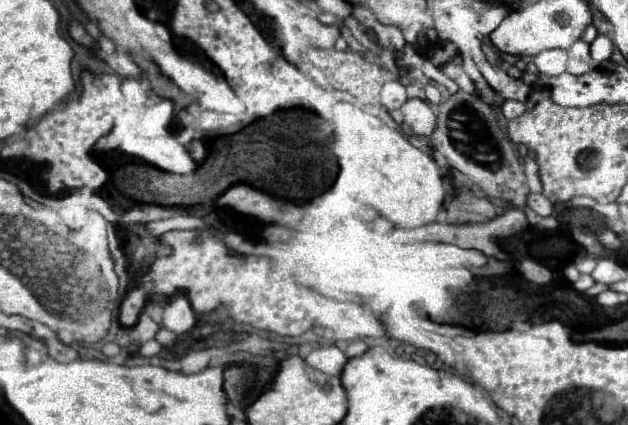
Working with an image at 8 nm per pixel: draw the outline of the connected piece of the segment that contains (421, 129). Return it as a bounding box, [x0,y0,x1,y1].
[401,99,437,137]

